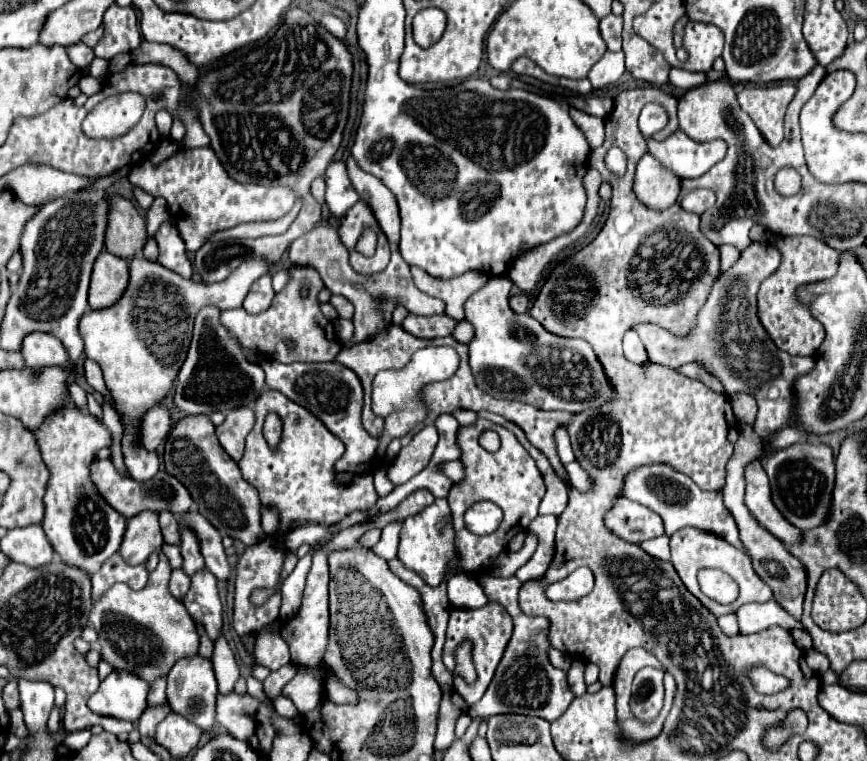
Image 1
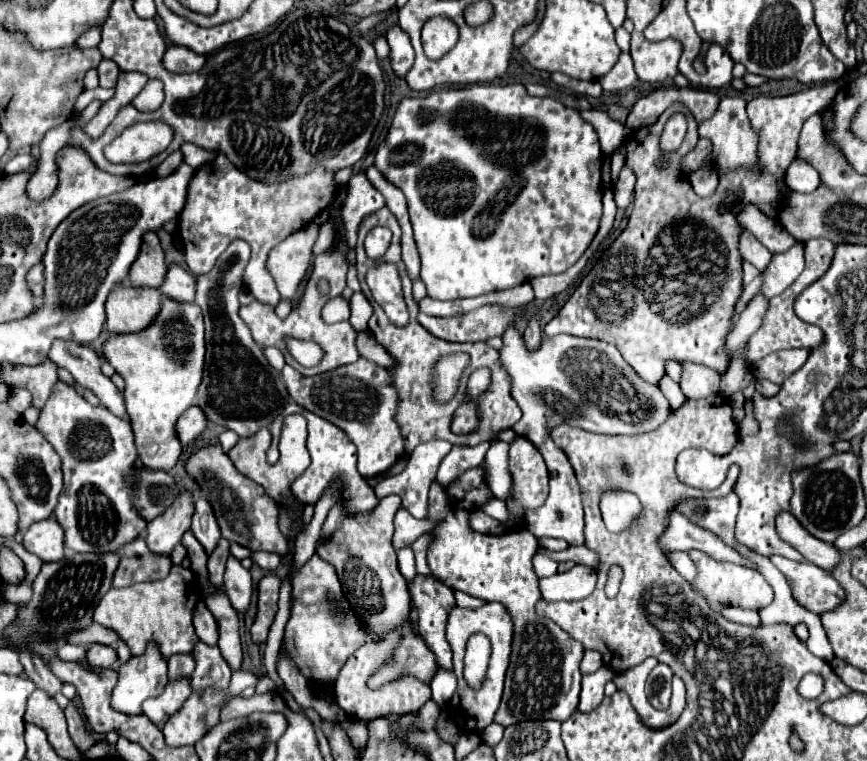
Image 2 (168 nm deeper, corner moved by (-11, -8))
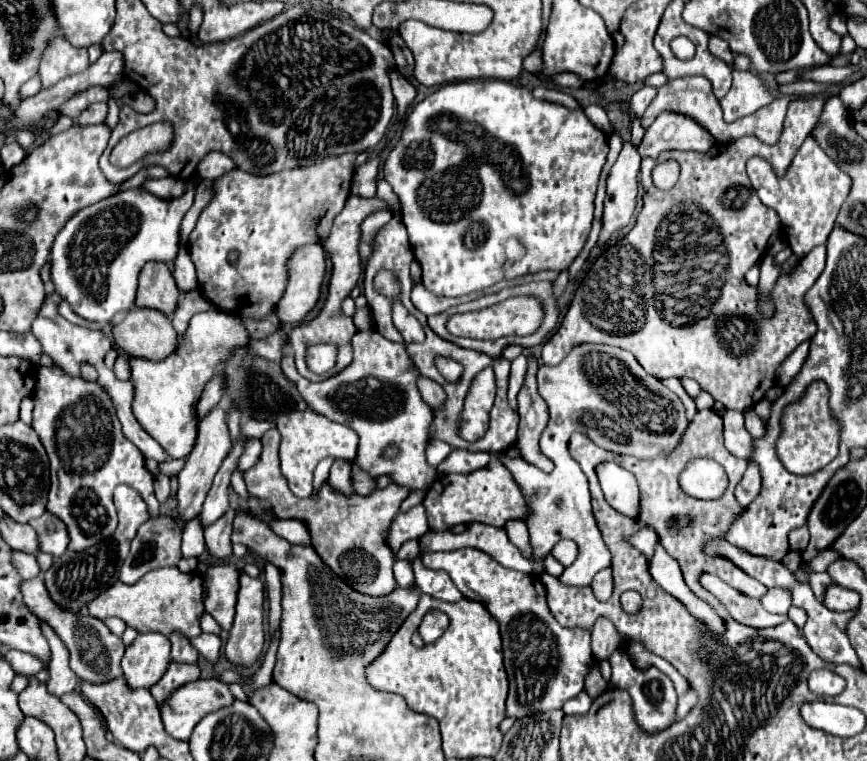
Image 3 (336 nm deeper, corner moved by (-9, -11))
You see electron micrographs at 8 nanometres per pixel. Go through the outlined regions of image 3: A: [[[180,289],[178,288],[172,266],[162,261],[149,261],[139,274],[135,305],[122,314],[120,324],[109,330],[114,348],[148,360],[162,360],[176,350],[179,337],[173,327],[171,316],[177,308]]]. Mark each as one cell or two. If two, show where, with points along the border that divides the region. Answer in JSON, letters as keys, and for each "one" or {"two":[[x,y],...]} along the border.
{"A":{"two":[[134,306],[158,309],[170,317]]}}

